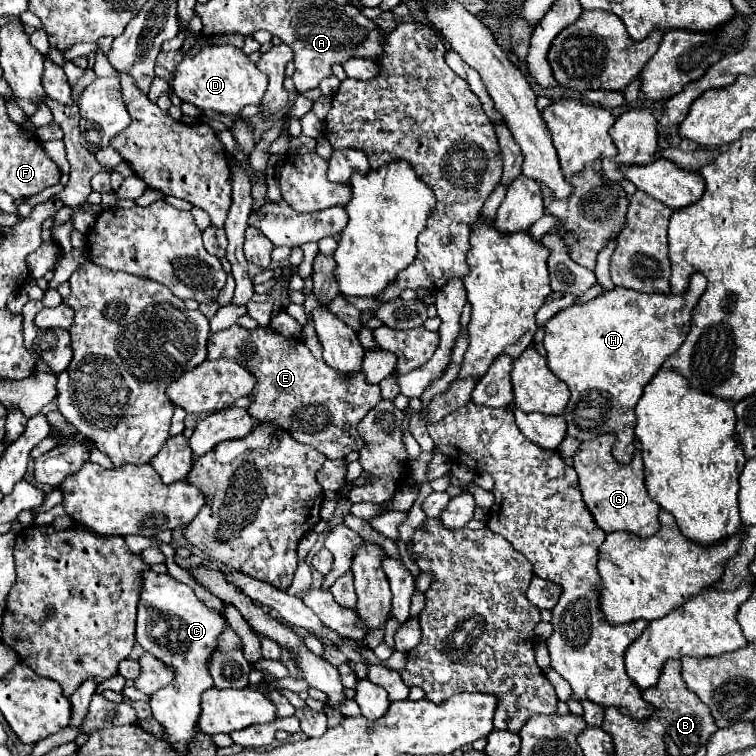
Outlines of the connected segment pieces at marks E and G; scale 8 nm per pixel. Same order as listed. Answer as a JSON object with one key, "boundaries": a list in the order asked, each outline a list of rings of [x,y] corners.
{"boundaries":[[[[234,324],[227,330],[215,332],[207,340],[207,358],[209,360],[217,360],[217,358],[233,360],[255,376],[255,390],[251,390],[251,394],[249,394],[251,404],[247,408],[247,412],[251,414],[251,418],[255,422],[271,424],[281,430],[287,430],[291,434],[291,438],[319,450],[329,460],[339,460],[339,458],[347,456],[349,452],[357,452],[363,446],[363,440],[357,434],[355,426],[371,408],[382,400],[379,386],[367,384],[363,374],[343,376],[343,374],[339,374],[339,370],[327,366],[323,360],[313,358],[313,354],[301,340],[283,338],[283,336],[275,334],[275,330],[271,330],[271,328],[247,330],[239,324]]],[[[603,434],[591,442],[581,442],[575,452],[575,472],[579,474],[579,490],[583,494],[583,502],[591,510],[595,524],[605,532],[631,532],[635,536],[651,536],[659,530],[659,506],[649,498],[645,480],[643,480],[643,462],[641,452],[635,454],[633,462],[627,466],[619,466],[611,456],[615,436]]]]}

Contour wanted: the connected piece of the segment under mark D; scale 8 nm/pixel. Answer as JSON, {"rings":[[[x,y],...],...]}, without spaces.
{"rings":[[[205,44],[195,56],[183,56],[173,72],[173,92],[181,102],[195,104],[201,110],[237,116],[243,106],[259,104],[267,90],[267,76],[257,70],[243,50],[235,46]]]}

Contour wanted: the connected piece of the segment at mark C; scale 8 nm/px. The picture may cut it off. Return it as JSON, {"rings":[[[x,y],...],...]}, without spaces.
{"rings":[[[153,570],[143,572],[143,592],[137,612],[135,640],[143,650],[151,652],[155,658],[175,670],[175,678],[165,688],[151,694],[149,704],[153,718],[165,730],[165,740],[179,754],[187,754],[189,742],[195,736],[201,694],[213,686],[207,660],[217,650],[217,638],[225,630],[225,624],[225,616],[215,608],[207,608],[187,584],[177,582],[169,574],[155,574]]]}

